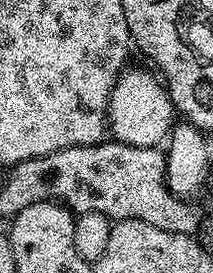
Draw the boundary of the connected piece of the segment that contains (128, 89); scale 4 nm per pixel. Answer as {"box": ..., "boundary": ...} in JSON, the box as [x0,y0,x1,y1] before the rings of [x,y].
{"box":[107,65,175,147],"boundary":[[[133,65],[126,66],[111,89],[107,131],[116,142],[136,147],[156,147],[166,142],[175,126],[173,103],[169,100],[165,84],[152,70],[149,71]]]}

